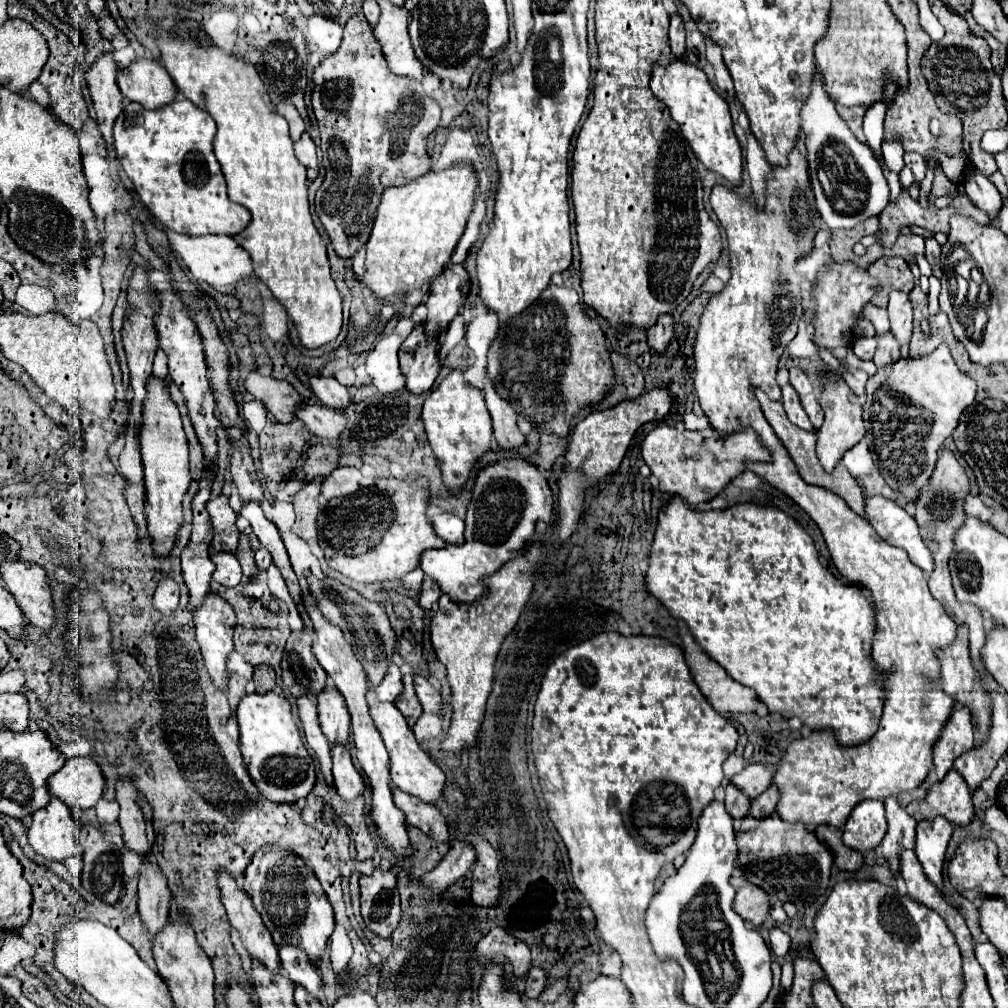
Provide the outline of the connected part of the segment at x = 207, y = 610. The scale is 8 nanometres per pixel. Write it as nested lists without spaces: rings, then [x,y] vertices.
[[[212,592],[212,596],[208,596],[208,600],[204,600],[204,604],[194,612],[194,624],[196,624],[196,642],[200,646],[200,652],[202,652],[202,658],[204,658],[204,670],[208,672],[212,684],[218,688],[218,690],[226,690],[226,684],[228,684],[228,678],[230,678],[230,672],[226,668],[226,662],[228,662],[228,656],[230,652],[234,650],[234,642],[232,642],[232,632],[234,632],[234,610],[232,606],[222,600],[216,592]]]

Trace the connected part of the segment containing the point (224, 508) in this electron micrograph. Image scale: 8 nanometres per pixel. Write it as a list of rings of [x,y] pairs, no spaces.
[[[218,496],[214,500],[210,500],[206,504],[206,510],[210,514],[212,520],[212,528],[214,528],[214,538],[212,538],[212,548],[216,552],[220,552],[224,548],[224,544],[232,544],[232,538],[228,538],[232,532],[238,534],[236,530],[236,512],[230,508],[228,504],[228,496]]]

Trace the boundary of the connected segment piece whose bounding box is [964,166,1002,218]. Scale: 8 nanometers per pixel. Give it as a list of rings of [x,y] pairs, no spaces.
[[[970,166],[966,170],[966,180],[964,180],[964,192],[968,198],[982,210],[988,212],[988,216],[998,216],[998,210],[1002,206],[1002,196],[996,190],[996,186],[984,176],[978,168]]]

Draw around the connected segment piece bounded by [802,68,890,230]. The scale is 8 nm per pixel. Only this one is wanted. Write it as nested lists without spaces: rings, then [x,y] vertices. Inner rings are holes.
[[[816,68],[810,84],[810,96],[802,106],[802,132],[810,162],[810,180],[816,196],[816,208],[830,230],[852,228],[870,216],[878,216],[890,202],[888,182],[872,150],[862,144],[838,116],[824,90],[824,76]]]

